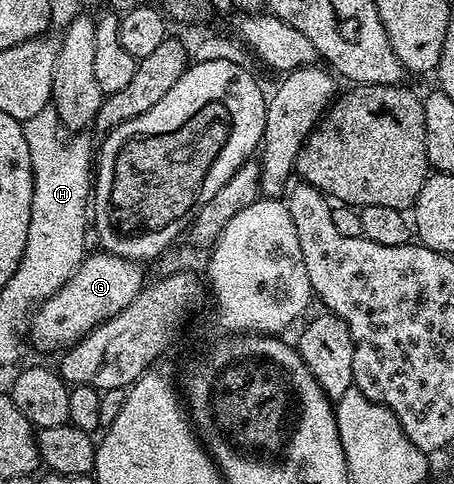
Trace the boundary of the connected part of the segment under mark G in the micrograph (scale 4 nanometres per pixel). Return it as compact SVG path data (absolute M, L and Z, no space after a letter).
M102 250L93 252L84 255L79 269L72 274L69 282L65 282L65 286L61 286L61 290L54 292L49 299L43 301L31 313L29 317L29 340L30 343L32 340L41 351L59 354L66 349L74 348L76 342L84 340L89 333L94 332L98 324L103 324L109 318L121 314L121 310L125 310L125 306L129 306L129 302L133 302L133 298L137 298L137 294L143 291L145 281L143 281L143 272L139 269L142 267L136 261L126 260Z

